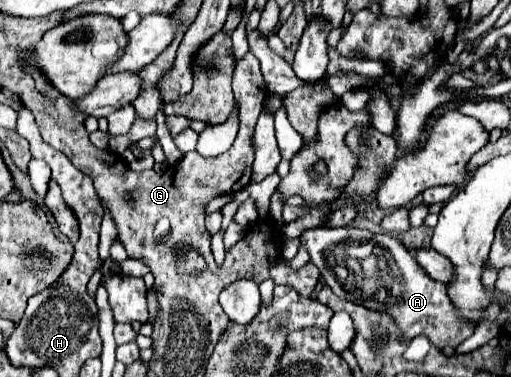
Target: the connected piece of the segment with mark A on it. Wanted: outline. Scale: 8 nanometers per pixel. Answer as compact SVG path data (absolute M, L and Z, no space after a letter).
M317 227L303 231L299 241L309 251L311 263L319 269L323 281L337 297L365 305L373 311L389 313L403 339L427 335L437 349L443 349L447 345L457 347L473 333L475 327L465 325L465 321L457 317L457 309L453 309L445 285L421 271L399 239L355 227Z

